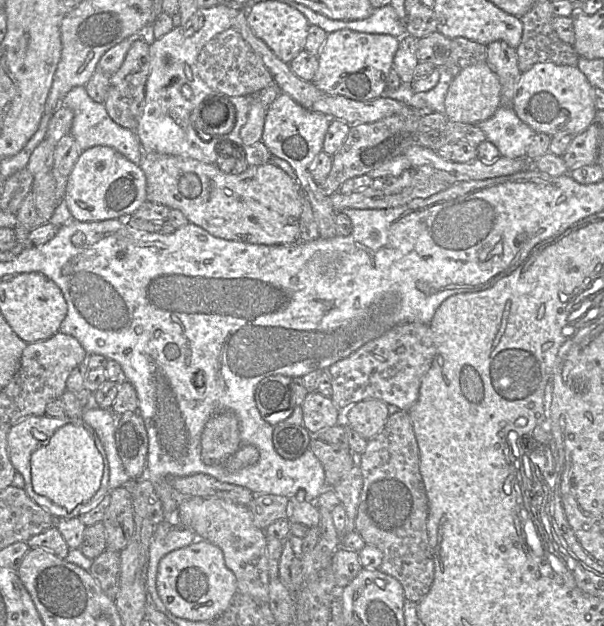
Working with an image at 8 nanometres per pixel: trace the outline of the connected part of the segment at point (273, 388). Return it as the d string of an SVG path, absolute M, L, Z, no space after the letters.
M284 375L266 377L255 388L255 402L263 417L291 406L292 378Z

